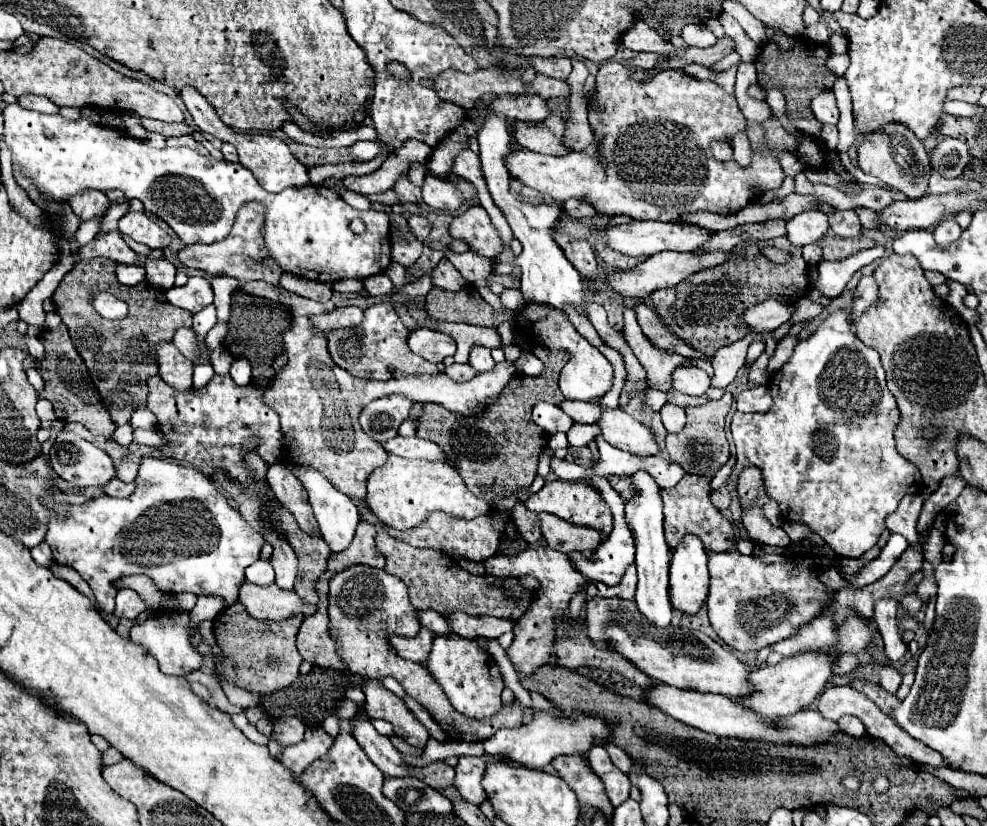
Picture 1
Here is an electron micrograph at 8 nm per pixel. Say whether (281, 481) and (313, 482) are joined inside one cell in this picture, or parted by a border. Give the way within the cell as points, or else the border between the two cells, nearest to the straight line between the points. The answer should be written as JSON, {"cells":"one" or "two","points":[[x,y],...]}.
{"cells":"two","points":[[285,462],[286,468],[289,470],[289,473],[292,473],[300,481],[300,484],[305,488],[305,492]]}

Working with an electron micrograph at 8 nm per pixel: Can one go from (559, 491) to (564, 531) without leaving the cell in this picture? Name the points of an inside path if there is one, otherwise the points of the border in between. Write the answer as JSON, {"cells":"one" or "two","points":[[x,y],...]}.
{"cells":"two","points":[[539,515],[542,512],[555,514],[558,518],[563,518],[566,522],[570,522],[570,524],[598,530],[598,532],[604,535]]}

